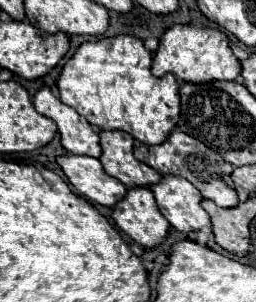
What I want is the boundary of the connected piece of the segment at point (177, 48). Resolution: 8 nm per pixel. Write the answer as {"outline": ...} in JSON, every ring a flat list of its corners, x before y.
{"outline":[[176,24,160,40,152,60,152,74,174,74,184,82,210,82,210,80,240,80,240,60,232,54,228,36,216,28,196,28,190,24]]}

